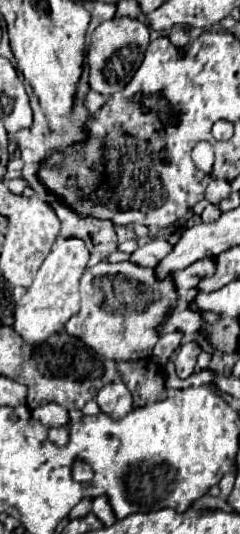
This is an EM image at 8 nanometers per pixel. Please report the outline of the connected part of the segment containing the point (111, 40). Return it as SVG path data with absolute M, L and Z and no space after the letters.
M113 17L109 21L99 23L97 29L89 35L87 87L101 95L111 95L111 93L123 91L143 57L147 43L149 43L147 29L143 27L143 23L139 23L133 17Z

